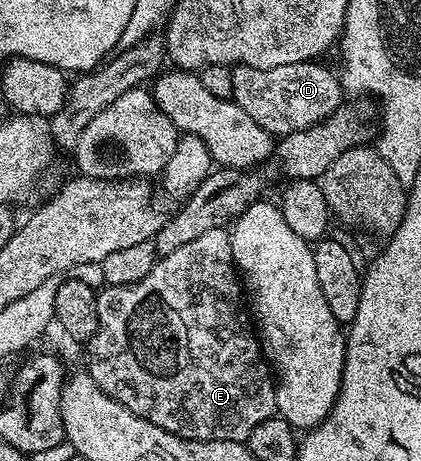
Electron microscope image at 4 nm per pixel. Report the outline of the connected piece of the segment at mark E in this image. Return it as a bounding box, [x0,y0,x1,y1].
[89,228,277,442]

